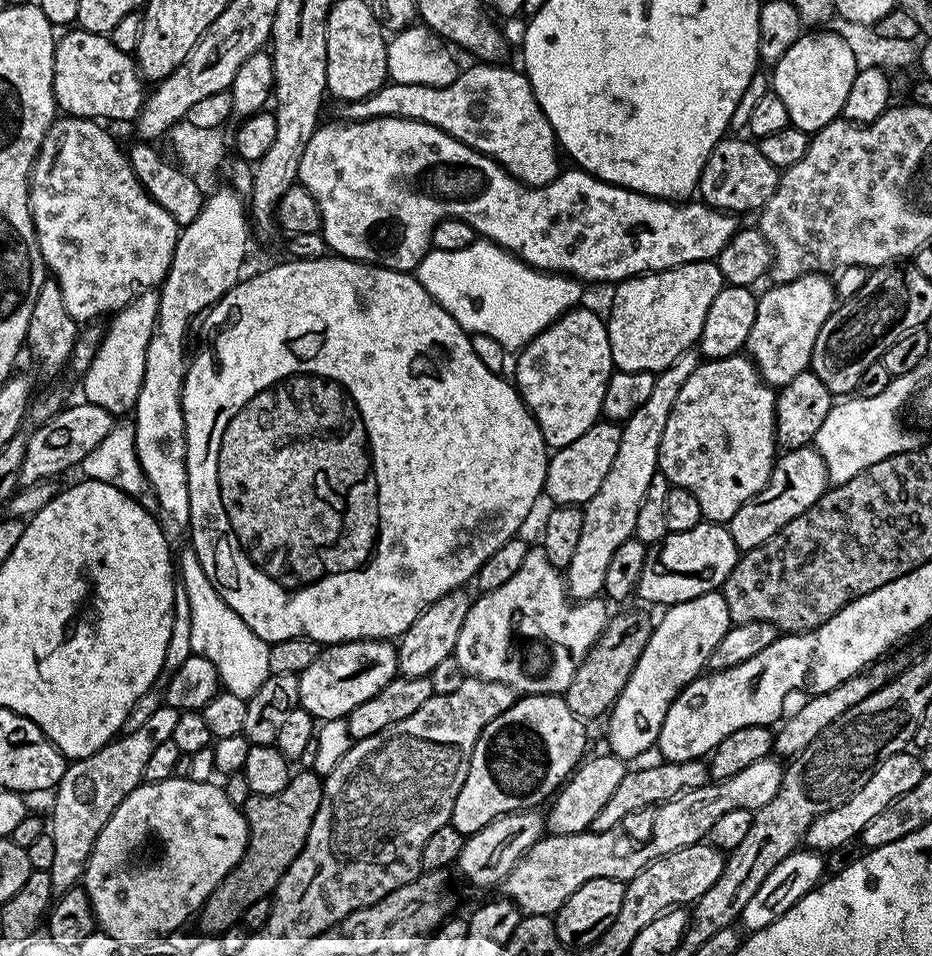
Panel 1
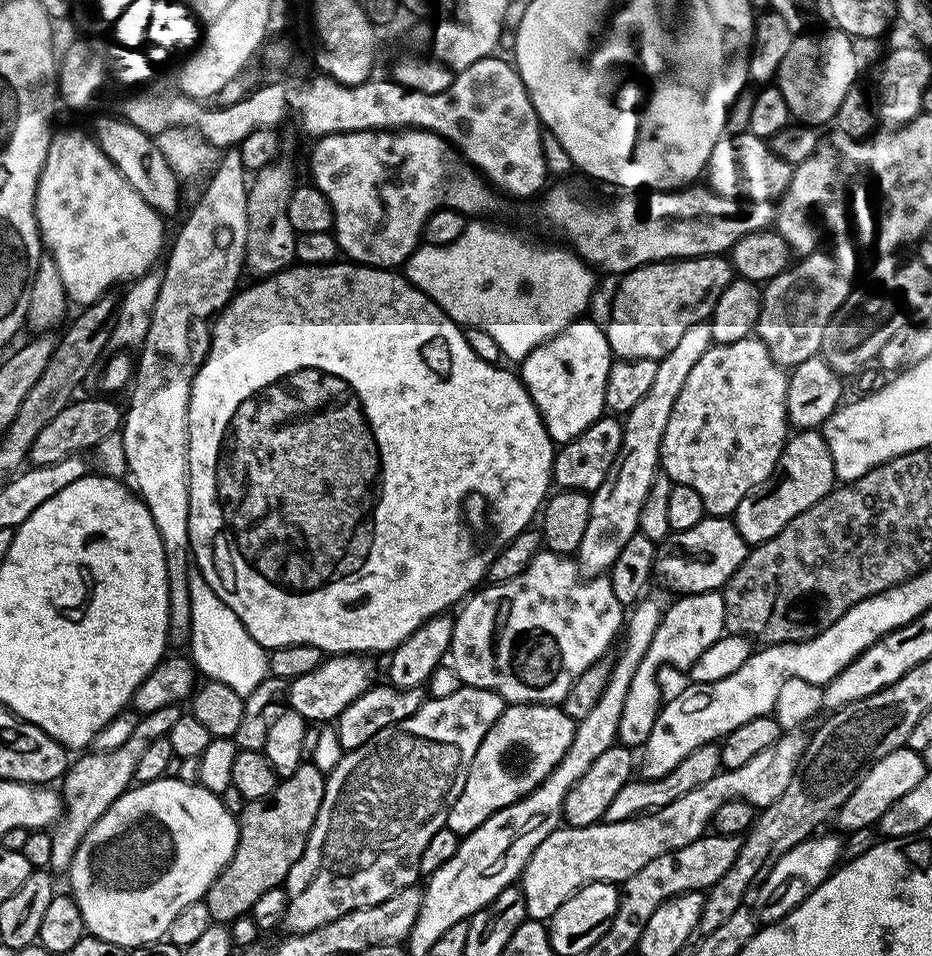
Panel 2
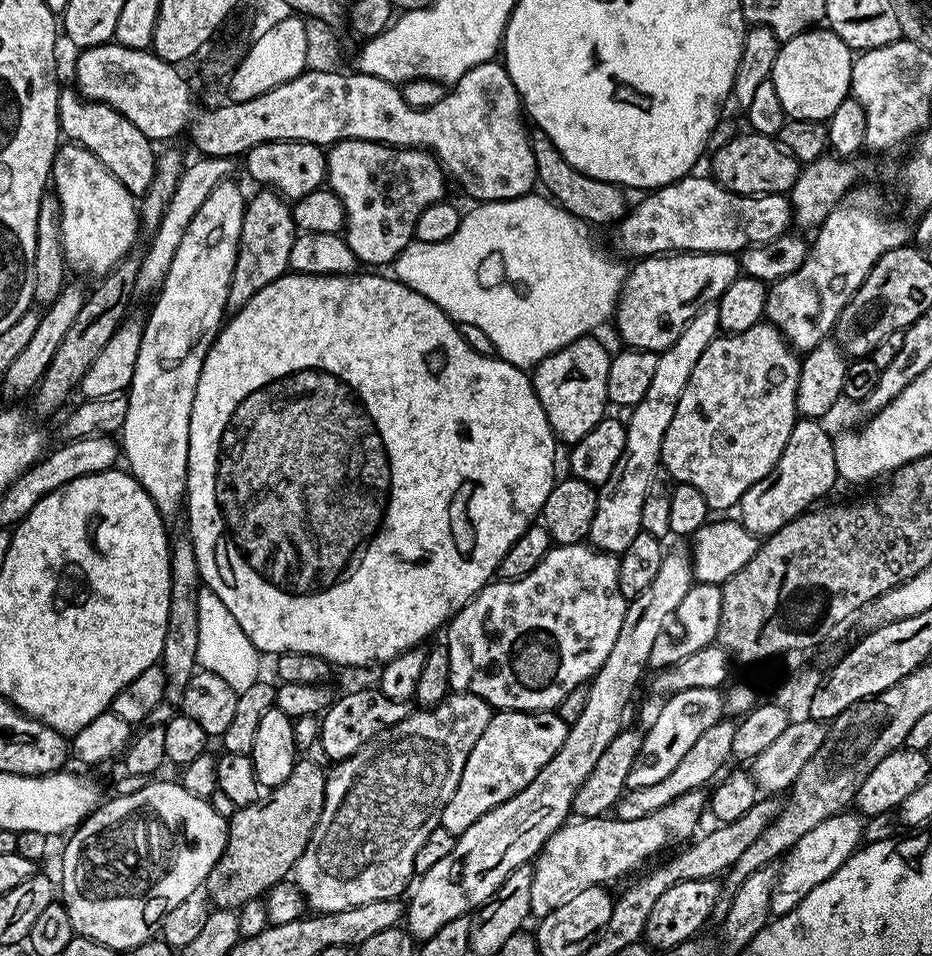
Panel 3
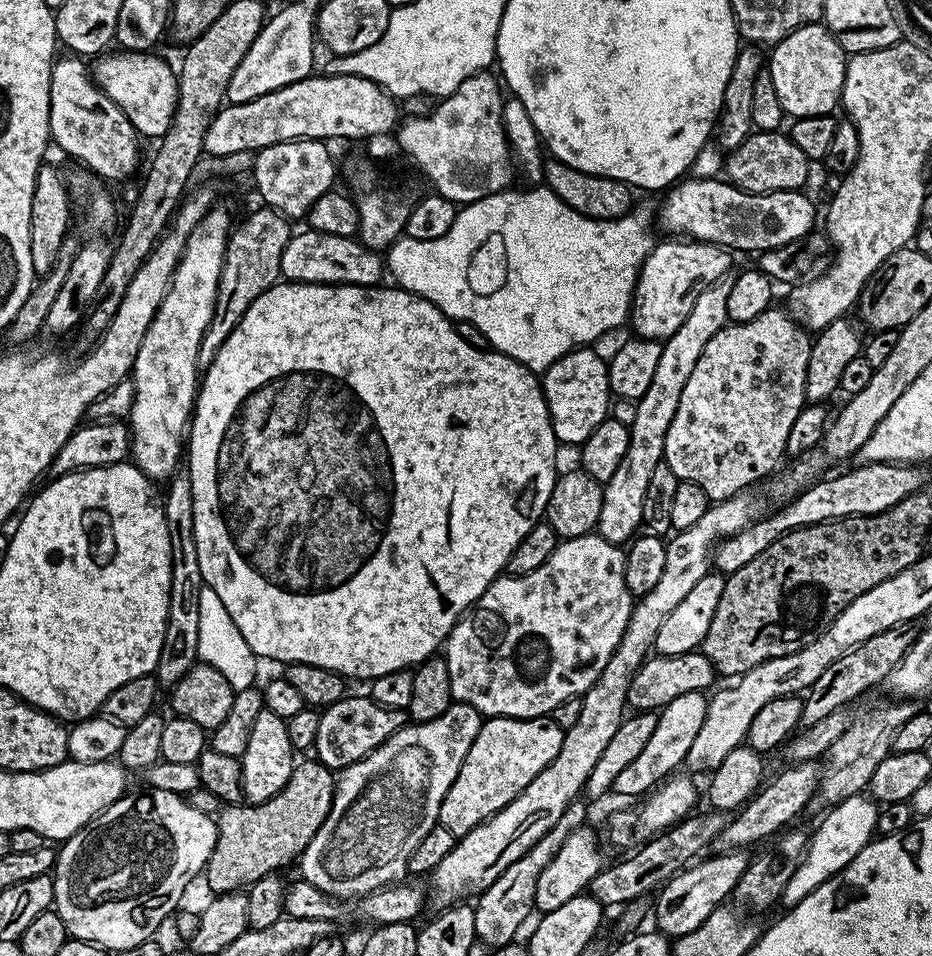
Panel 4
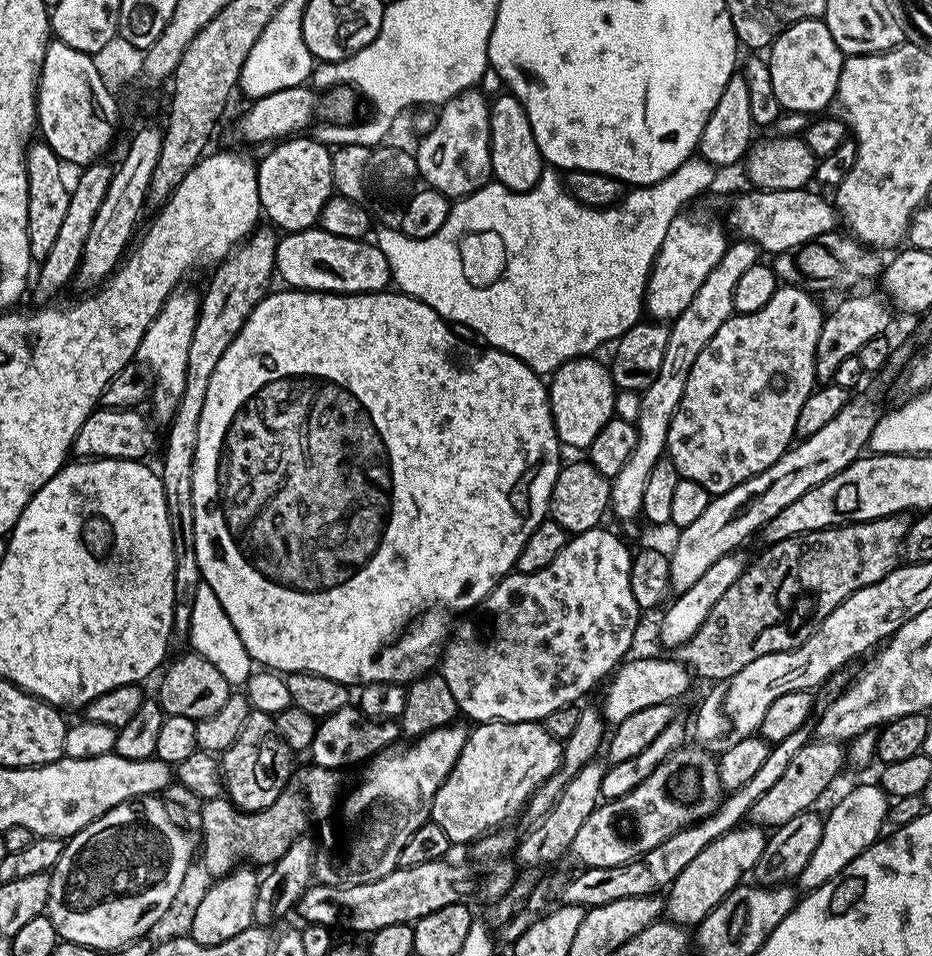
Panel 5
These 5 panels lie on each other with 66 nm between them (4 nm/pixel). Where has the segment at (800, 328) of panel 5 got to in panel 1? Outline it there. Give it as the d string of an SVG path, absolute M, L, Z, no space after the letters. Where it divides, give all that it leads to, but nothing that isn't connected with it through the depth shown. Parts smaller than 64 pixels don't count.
M744 354L697 363L694 374L682 382L682 390L670 410L670 418L666 418L666 430L662 430L658 470L669 485L690 490L690 494L698 498L705 521L727 525L728 520L742 510L745 502L766 486L778 455L777 395L777 389L760 377L755 364Z

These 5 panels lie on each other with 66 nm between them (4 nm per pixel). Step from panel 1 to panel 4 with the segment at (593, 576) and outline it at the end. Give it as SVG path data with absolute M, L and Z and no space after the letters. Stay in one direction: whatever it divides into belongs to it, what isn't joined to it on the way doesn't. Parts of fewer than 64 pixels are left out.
M725 278L702 290L702 295L698 297L698 302L694 302L694 310L690 310L686 322L682 322L682 326L674 330L669 340L663 341L662 359L658 361L654 379L650 381L646 394L642 394L642 398L634 404L636 413L633 414L632 420L630 419L628 430L630 446L626 446L626 454L618 465L618 471L610 477L610 482L603 485L602 514L598 514L595 531L602 538L606 538L606 542L627 545L644 523L642 501L646 498L646 485L650 483L654 466L658 466L664 459L666 430L670 430L670 422L674 422L678 398L682 398L682 390L694 371L702 350L706 350L706 342L710 342L710 338L714 338L714 334L718 334L718 330L722 330L725 324L729 323L726 298L730 298L731 285L732 280Z

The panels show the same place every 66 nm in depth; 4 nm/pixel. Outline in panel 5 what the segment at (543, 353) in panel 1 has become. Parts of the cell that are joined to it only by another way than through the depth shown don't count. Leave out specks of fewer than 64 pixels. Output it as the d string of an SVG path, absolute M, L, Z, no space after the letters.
M596 358L571 360L551 373L548 400L552 404L552 421L561 445L568 447L569 444L572 448L587 450L598 430L602 430L602 426L613 419L616 396L618 389L612 382L611 371L605 365L603 368Z

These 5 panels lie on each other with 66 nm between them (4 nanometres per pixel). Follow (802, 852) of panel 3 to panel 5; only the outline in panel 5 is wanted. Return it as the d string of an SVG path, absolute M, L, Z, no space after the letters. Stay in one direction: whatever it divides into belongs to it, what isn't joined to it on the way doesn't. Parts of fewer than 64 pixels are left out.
M876 782L860 784L853 792L846 793L824 816L822 842L818 842L818 850L814 850L810 862L806 862L806 870L802 870L802 874L798 877L799 887L811 890L830 882L830 878L834 878L847 864L854 862L854 858L858 858L862 850L866 850L881 839L889 807L888 793Z

